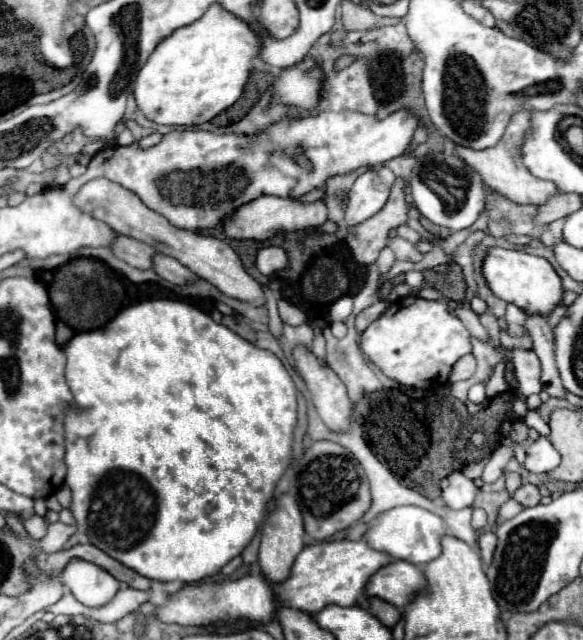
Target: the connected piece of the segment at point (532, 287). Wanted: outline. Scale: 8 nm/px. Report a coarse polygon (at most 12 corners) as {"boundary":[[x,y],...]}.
{"boundary":[[495,246],[481,270],[497,298],[549,314],[563,296],[545,258]]}

